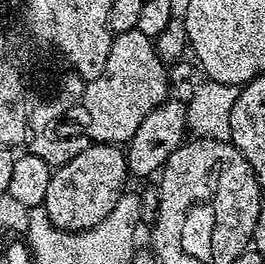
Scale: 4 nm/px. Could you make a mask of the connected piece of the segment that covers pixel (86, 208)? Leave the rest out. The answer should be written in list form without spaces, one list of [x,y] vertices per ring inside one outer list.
[[[93,142],[89,148],[82,150],[78,158],[70,158],[62,167],[53,171],[50,186],[46,189],[46,198],[42,205],[50,222],[63,232],[81,232],[87,228],[98,226],[118,206],[121,197],[125,195],[124,183],[130,180],[128,157],[125,149],[118,144],[98,144]]]

